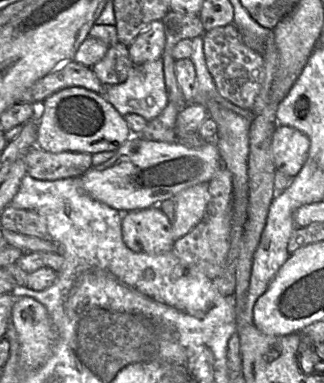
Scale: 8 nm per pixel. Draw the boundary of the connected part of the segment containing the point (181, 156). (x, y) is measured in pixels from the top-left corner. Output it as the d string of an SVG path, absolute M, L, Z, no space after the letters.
M130 138L108 161L93 166L81 175L82 186L92 198L122 212L148 209L174 199L182 190L209 183L223 166L214 141L200 147L187 147L176 142L159 142Z

